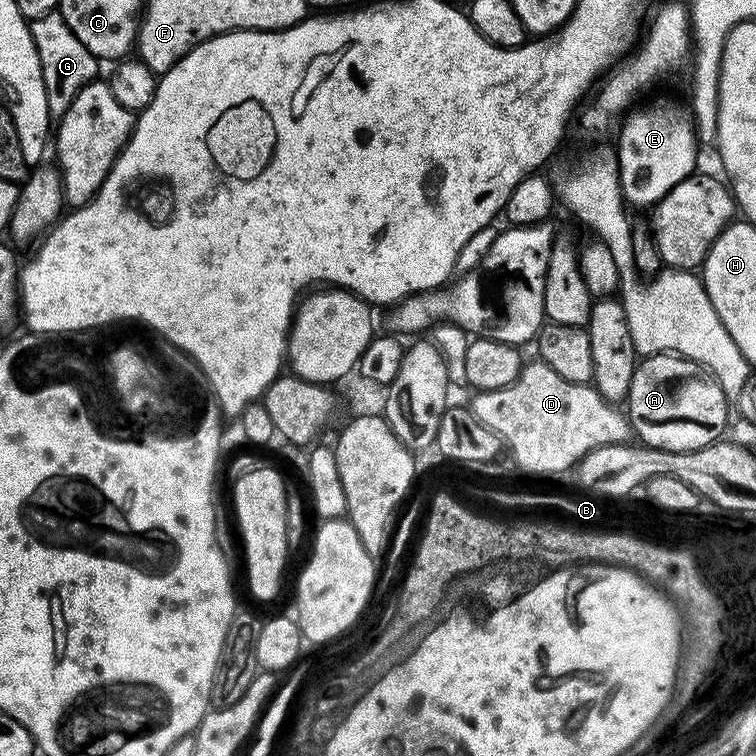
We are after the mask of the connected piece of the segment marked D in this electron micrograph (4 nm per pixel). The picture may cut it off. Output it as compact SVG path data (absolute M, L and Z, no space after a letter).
M539 358L525 363L520 369L518 378L510 382L510 386L502 386L498 390L476 392L473 395L470 410L482 424L490 424L494 429L504 432L509 443L516 448L516 456L527 468L543 469L547 474L559 474L572 462L582 459L596 448L605 445L623 445L630 436L630 425L625 413L619 407L605 400L592 384L575 384L566 382L559 374L554 374L550 366Z

